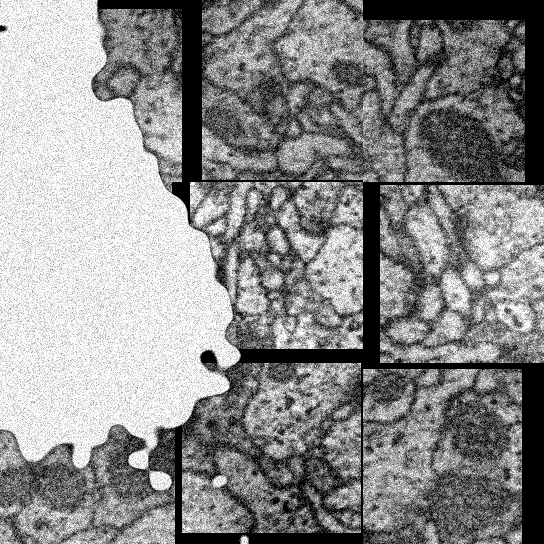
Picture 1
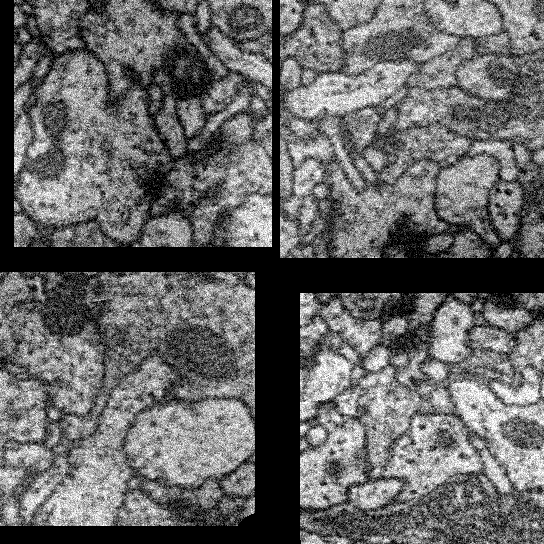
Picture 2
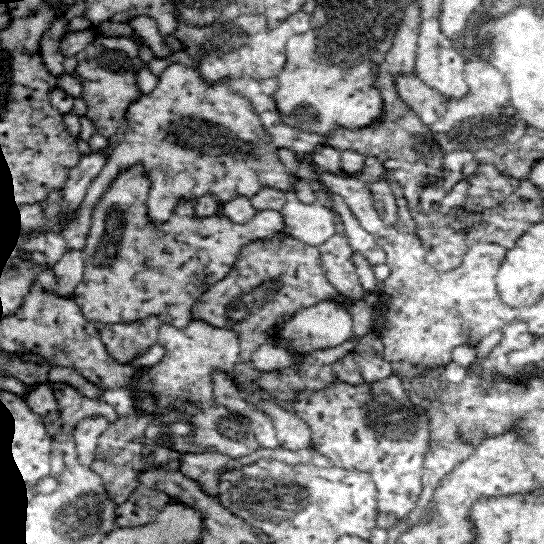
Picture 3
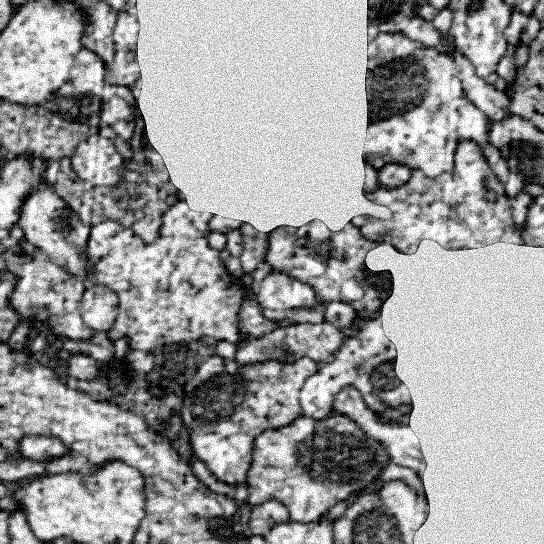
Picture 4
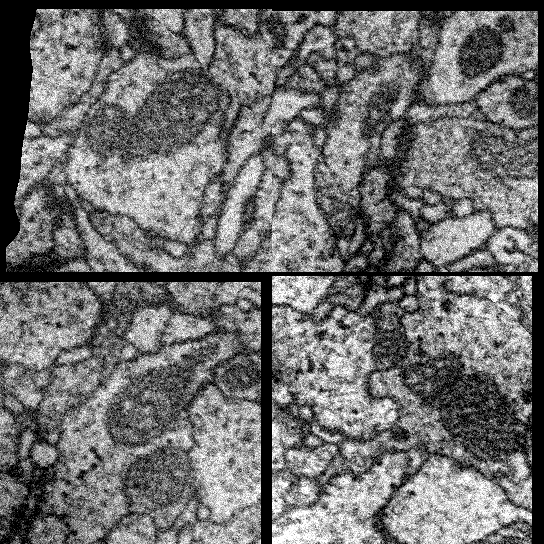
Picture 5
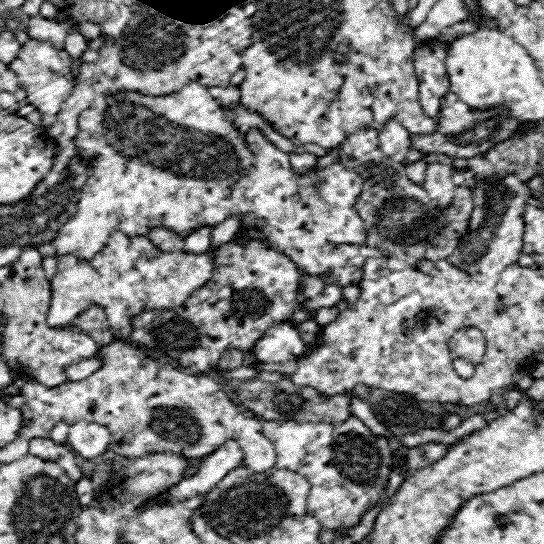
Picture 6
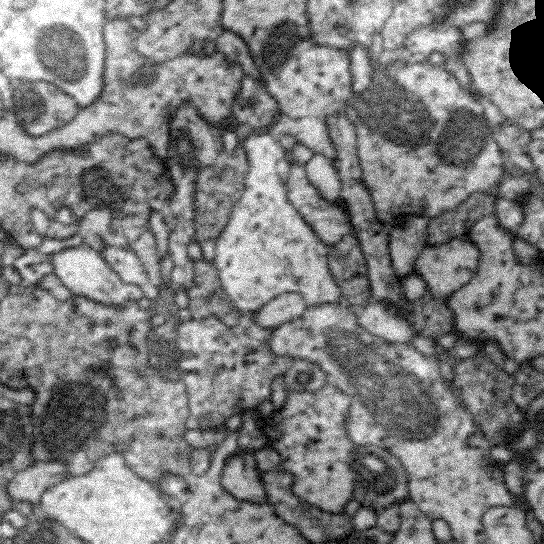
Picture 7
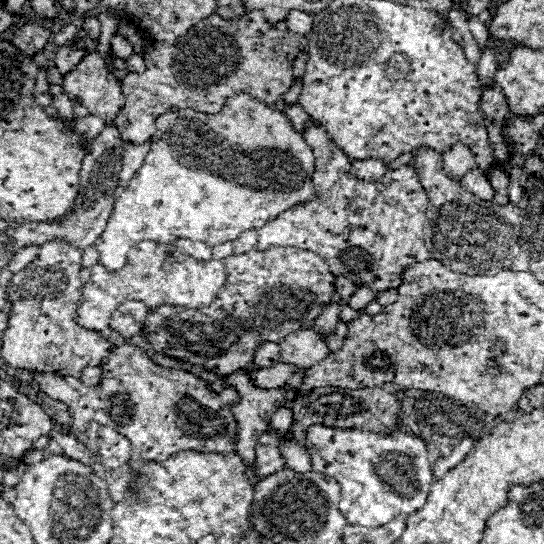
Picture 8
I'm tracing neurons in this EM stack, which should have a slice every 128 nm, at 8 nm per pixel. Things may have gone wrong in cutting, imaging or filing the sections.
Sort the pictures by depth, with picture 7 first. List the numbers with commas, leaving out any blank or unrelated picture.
7, 5, 1, 2, 3, 4, 6, 8

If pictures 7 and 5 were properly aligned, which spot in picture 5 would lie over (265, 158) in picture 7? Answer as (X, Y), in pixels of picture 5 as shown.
(291, 163)

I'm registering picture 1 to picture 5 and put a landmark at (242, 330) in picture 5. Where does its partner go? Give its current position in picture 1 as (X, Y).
(414, 350)

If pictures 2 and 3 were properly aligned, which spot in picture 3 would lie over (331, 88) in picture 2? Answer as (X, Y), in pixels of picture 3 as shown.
(391, 177)

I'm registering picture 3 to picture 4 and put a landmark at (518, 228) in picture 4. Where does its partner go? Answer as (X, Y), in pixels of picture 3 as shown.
(82, 285)

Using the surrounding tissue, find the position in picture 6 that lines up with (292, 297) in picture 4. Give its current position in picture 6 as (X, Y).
(275, 349)

